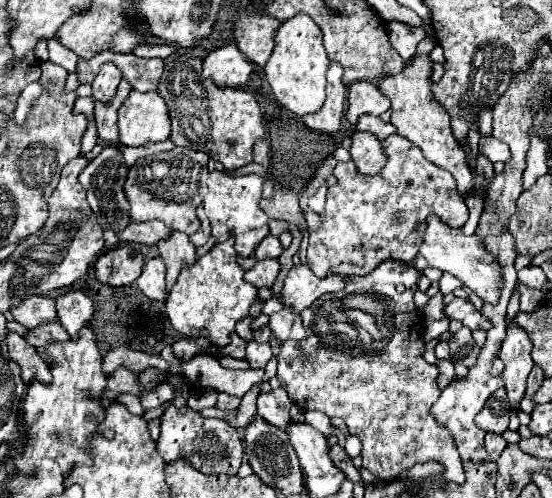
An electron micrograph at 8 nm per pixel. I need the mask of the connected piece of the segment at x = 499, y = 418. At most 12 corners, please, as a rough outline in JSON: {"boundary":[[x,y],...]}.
{"boundary":[[498,388],[476,416],[484,432],[508,430],[510,404]]}

